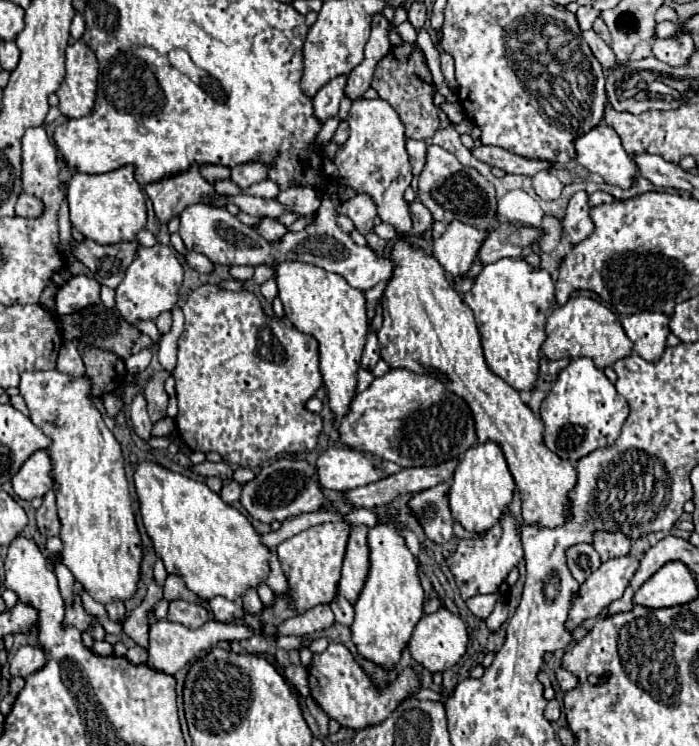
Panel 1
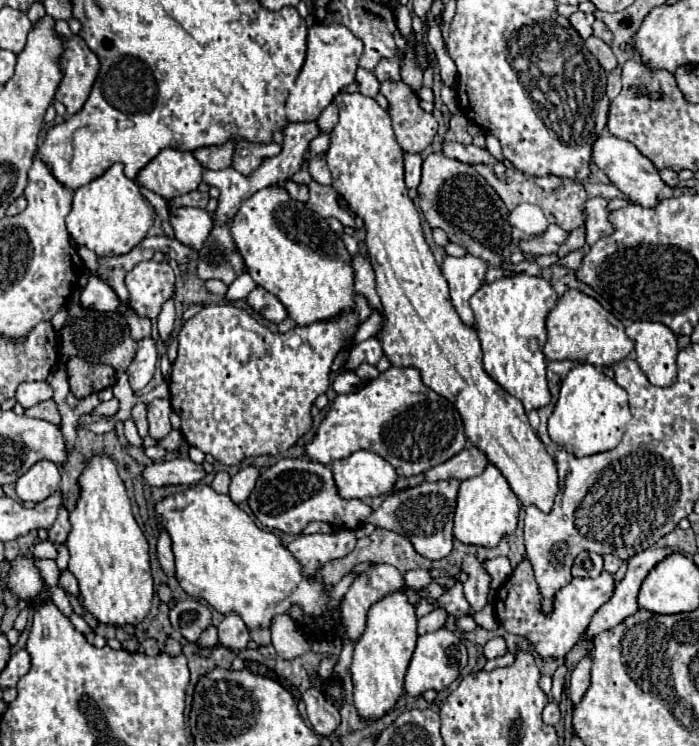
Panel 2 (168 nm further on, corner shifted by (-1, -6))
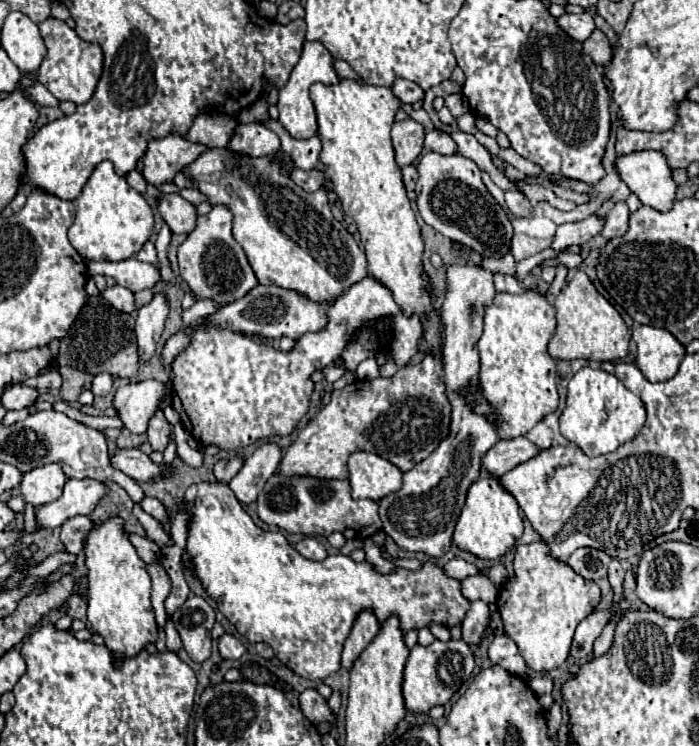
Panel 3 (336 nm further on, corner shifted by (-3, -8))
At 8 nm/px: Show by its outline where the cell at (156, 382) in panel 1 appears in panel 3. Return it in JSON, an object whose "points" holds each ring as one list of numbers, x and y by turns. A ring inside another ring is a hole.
{"points":[[160,410,158,414,154,414,154,418,150,418,150,424,148,424,146,434,148,434,150,446,152,446,154,450,158,450,158,452,164,452,164,448,166,448,168,442,170,442,170,424,168,424,168,420,164,418,162,410]]}

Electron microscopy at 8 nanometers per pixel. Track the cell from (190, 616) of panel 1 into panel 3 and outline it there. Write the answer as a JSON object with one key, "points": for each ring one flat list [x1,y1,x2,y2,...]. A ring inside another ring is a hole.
{"points":[[190,594,188,600,172,614,172,622,182,638,184,650,194,662,204,662,210,656,210,630,214,626,214,610,212,606,200,598]]}

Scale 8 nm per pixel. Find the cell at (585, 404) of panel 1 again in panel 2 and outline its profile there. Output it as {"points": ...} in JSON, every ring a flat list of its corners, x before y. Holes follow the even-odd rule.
{"points":[[578,364,562,382,560,398,552,416,548,418,548,434,568,454,584,458,616,448,630,418,632,414,628,408,628,394,600,368,592,364]]}

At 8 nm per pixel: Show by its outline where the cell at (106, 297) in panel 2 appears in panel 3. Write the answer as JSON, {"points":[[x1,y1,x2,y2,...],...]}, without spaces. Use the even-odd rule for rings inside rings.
{"points":[[114,286,114,288,106,288,102,292,102,298,112,304,114,308,122,310,122,312,128,312,132,314,136,310,136,304,134,304,134,292,122,288,122,286]]}

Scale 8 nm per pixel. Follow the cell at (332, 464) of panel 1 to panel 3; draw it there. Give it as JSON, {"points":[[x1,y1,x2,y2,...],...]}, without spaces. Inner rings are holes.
{"points":[[354,452,348,460,350,484,354,498,382,500,386,494,402,488,402,472,398,466,372,452]]}

